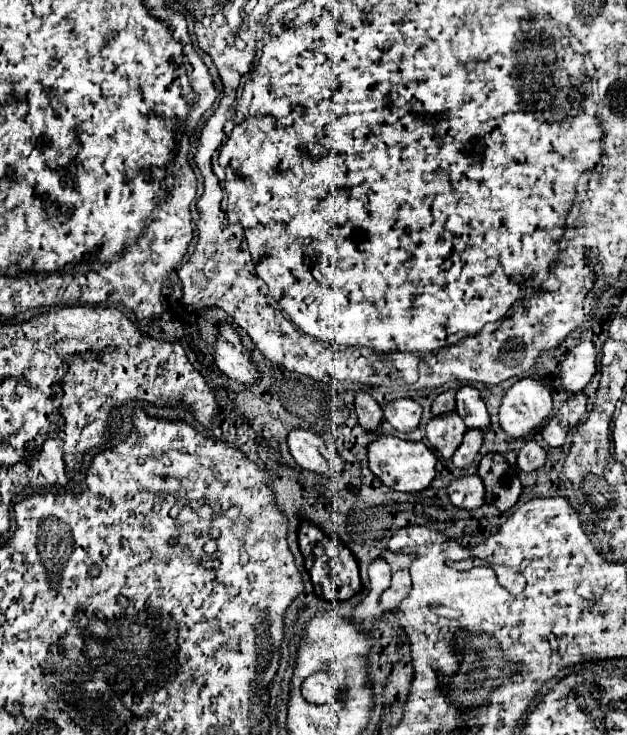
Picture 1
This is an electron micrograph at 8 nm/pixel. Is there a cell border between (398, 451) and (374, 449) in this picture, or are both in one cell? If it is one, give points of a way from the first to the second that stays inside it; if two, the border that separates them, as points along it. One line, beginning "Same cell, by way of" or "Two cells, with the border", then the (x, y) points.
Same cell, by way of (386, 447)

